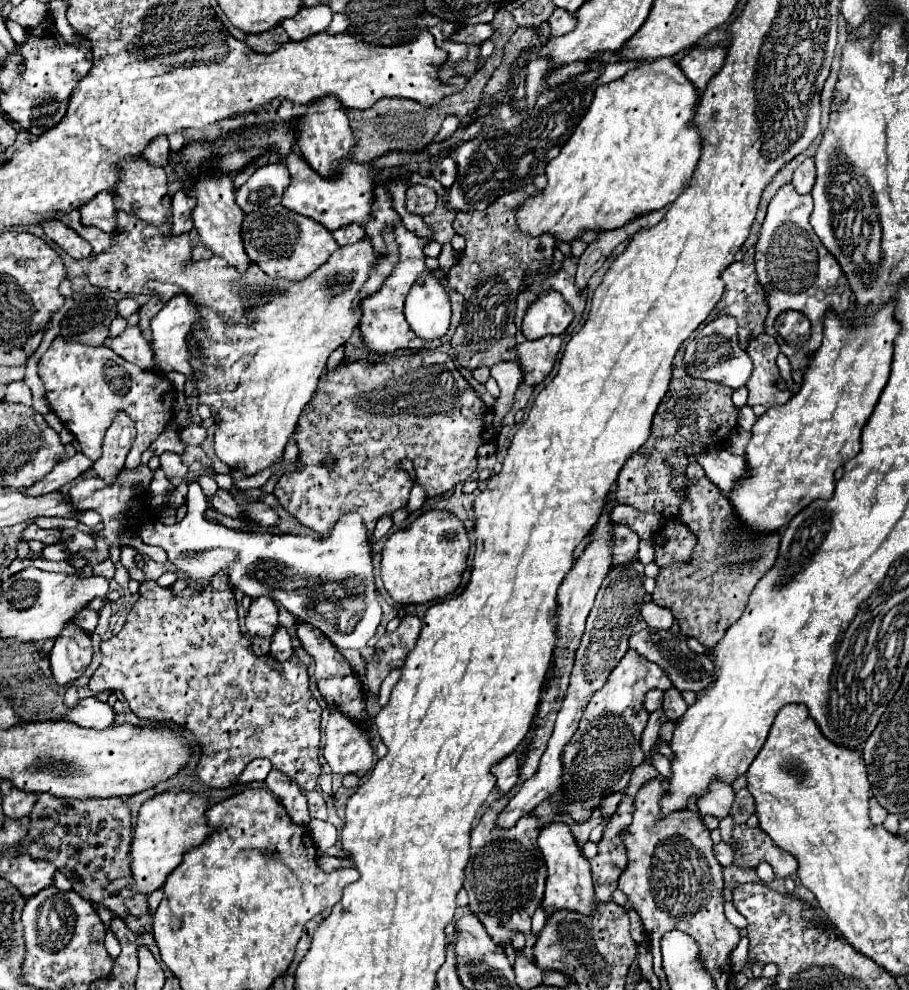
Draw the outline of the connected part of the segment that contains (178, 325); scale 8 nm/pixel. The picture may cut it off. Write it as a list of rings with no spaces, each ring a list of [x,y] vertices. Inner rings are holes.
[[[175,296],[151,320],[153,360],[155,366],[165,374],[181,372],[193,378],[185,336],[189,332],[189,326],[195,322],[195,318],[197,318],[197,310],[193,310],[189,298]]]

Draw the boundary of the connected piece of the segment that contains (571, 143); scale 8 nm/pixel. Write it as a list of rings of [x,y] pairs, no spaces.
[[[659,58],[653,64],[643,64],[611,84],[597,86],[589,112],[561,148],[559,156],[545,168],[547,186],[531,194],[517,208],[515,218],[519,230],[533,238],[551,234],[557,242],[571,244],[581,238],[583,230],[615,230],[647,212],[661,210],[671,204],[689,184],[701,154],[701,134],[695,128],[689,128],[695,104],[695,86],[671,58]]]

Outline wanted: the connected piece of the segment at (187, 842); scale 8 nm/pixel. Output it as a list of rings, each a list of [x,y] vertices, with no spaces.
[[[167,790],[161,792],[153,798],[149,798],[141,810],[139,810],[139,820],[135,826],[135,838],[131,844],[131,870],[133,870],[133,878],[137,882],[139,892],[143,892],[145,896],[149,896],[153,890],[157,890],[159,886],[163,886],[165,878],[181,864],[183,854],[187,854],[189,850],[201,846],[209,836],[211,836],[211,828],[207,824],[207,812],[209,808],[209,800],[205,794],[193,794],[193,792],[185,792],[185,790]]]

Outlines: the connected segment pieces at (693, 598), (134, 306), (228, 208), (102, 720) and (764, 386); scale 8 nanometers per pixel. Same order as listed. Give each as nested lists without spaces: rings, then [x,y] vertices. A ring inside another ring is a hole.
[[[683,450],[665,458],[665,464],[673,470],[673,488],[681,490],[685,500],[679,506],[679,518],[695,532],[697,546],[689,562],[677,562],[677,566],[665,566],[655,578],[653,602],[661,608],[669,608],[679,622],[679,628],[685,636],[699,640],[703,646],[713,648],[725,630],[739,620],[745,610],[747,598],[767,570],[777,560],[781,534],[757,536],[745,530],[731,502],[721,494],[713,482],[707,478],[687,480],[689,458]]]
[[[126,297],[117,303],[117,309],[118,314],[121,314],[123,318],[127,318],[129,314],[133,314],[133,312],[139,310],[139,304],[133,298]]]
[[[207,174],[199,178],[189,190],[187,196],[197,200],[197,208],[193,210],[193,222],[199,230],[201,242],[213,250],[215,256],[225,258],[229,264],[233,264],[239,272],[245,272],[249,268],[249,256],[243,250],[241,242],[241,222],[243,212],[239,210],[235,202],[235,190],[233,190],[233,178],[229,174]]]
[[[85,698],[79,700],[77,706],[69,708],[61,720],[79,724],[83,728],[95,728],[103,730],[113,724],[113,708],[107,702],[99,702],[97,698]]]
[[[761,334],[761,336],[753,336],[753,340],[749,342],[747,350],[745,350],[753,362],[753,374],[747,382],[747,390],[749,390],[749,406],[761,404],[765,408],[773,408],[777,404],[785,404],[791,394],[787,390],[779,390],[777,386],[773,386],[773,378],[779,378],[779,368],[775,364],[775,358],[779,354],[779,344],[775,338],[771,338],[769,334]]]

